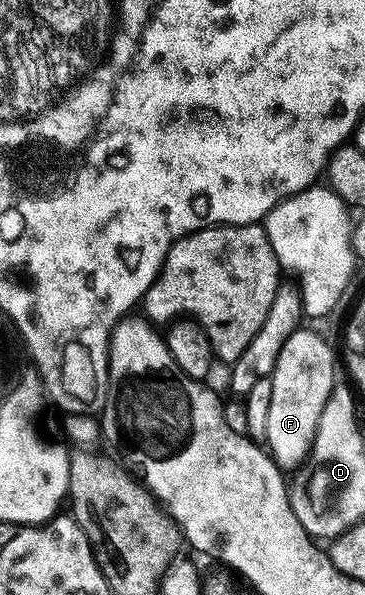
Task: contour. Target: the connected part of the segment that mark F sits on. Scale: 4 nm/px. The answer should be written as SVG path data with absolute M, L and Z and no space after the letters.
M299 328L287 338L279 352L279 360L275 360L271 375L271 408L267 411L267 440L264 445L273 461L285 472L295 469L304 458L306 461L310 457L317 435L319 416L331 396L335 381L332 348L315 331L305 329Z

